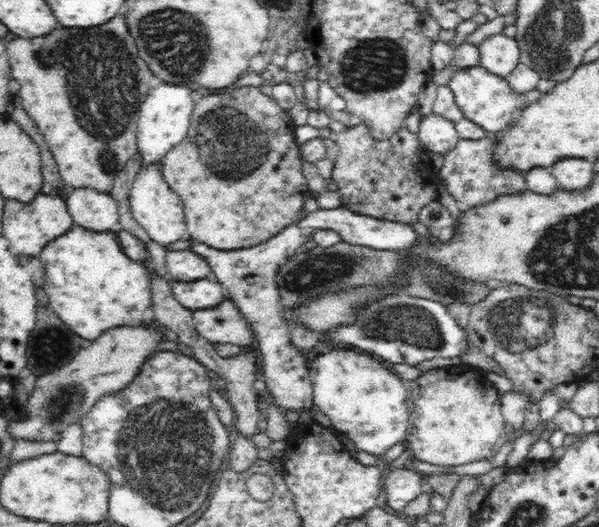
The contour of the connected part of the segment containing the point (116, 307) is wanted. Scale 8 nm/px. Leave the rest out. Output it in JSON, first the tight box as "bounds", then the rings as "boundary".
{"bounds":[38,226,152,339],"boundary":[[[72,226],[64,235],[49,241],[39,253],[38,258],[41,261],[42,267],[46,269],[46,293],[48,293],[48,297],[50,297],[52,309],[56,311],[56,315],[58,315],[68,327],[72,327],[74,333],[78,333],[78,335],[84,337],[84,339],[96,339],[97,337],[100,337],[102,333],[108,331],[108,329],[120,327],[120,325],[139,324],[141,321],[144,321],[146,316],[151,314],[152,279],[148,275],[148,269],[145,269],[142,261],[136,262],[134,258],[131,258],[122,251],[120,242],[118,242],[118,236],[116,236],[116,229],[112,231],[96,232],[96,230],[84,228],[84,226]]]}

